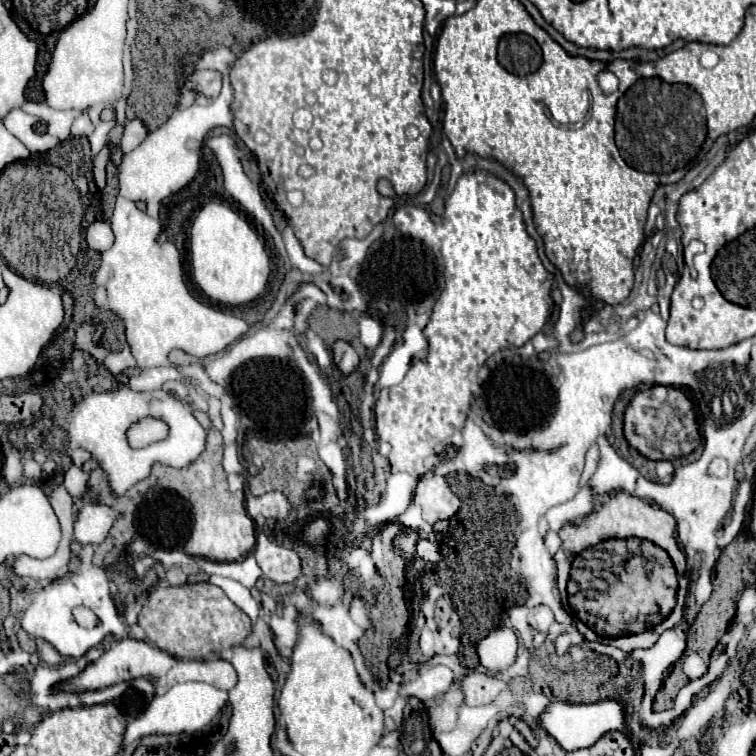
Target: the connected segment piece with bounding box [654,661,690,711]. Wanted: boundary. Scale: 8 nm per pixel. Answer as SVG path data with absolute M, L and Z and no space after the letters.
M678 661L676 665L672 665L672 669L664 675L662 679L662 687L660 687L660 693L658 693L658 699L656 699L656 705L654 709L656 711L662 711L662 709L670 709L672 707L672 699L676 697L676 693L680 691L680 687L684 683L688 683L690 679L684 675L682 671L682 663Z

